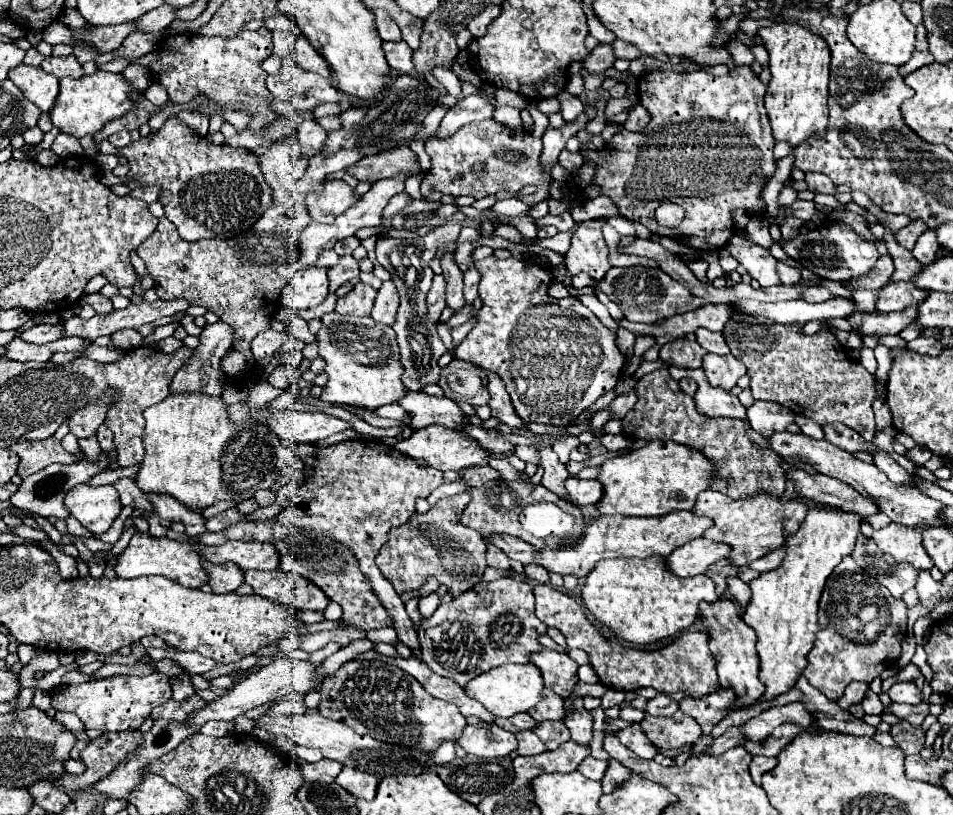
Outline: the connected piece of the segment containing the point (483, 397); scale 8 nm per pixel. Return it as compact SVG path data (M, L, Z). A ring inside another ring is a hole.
M457 357L441 371L439 385L445 391L445 397L453 401L465 401L469 405L485 405L489 401L485 371Z

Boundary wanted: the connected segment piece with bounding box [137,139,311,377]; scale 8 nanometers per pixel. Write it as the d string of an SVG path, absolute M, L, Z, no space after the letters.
M279 139L279 141L275 141L275 145L263 155L263 157L259 157L259 163L261 163L261 169L263 169L263 175L265 175L265 181L269 183L269 187L273 189L273 203L271 203L271 207L259 217L259 221L257 221L257 225L253 225L249 231L245 231L245 235L247 237L235 237L235 239L227 239L227 241L221 241L221 239L199 239L199 241L193 241L193 243L189 243L189 241L185 241L185 239L181 239L179 237L179 233L177 233L177 229L175 229L175 225L167 219L167 217L161 217L159 219L159 225L157 225L157 231L153 233L153 237L149 237L139 249L137 249L137 255L145 261L145 265L147 265L147 271L149 271L149 275L153 277L153 289L157 291L157 295L159 295L159 299L163 299L163 301L171 301L171 299L185 299L189 305L201 305L201 307L205 307L207 311L213 311L223 323L227 323L227 325L231 325L231 329L233 329L233 341L231 341L231 349L225 353L225 357L223 357L223 363L221 363L221 367L223 367L223 371L227 373L227 375L231 375L231 377L237 377L237 375L243 375L243 373L247 373L249 369L253 369L253 365L255 365L255 359L253 359L253 353L251 353L251 341L253 341L253 337L259 333L259 331L265 331L265 329L269 329L271 327L271 319L273 319L273 315L277 313L277 309L279 309L279 297L281 297L281 293L283 293L283 287L291 281L291 277L293 277L293 271L295 271L295 265L297 265L297 261L299 261L299 255L301 255L301 251L299 251L299 235L301 235L301 231L311 223L311 217L309 217L309 213L305 213L305 205L299 205L299 201L295 201L297 199L297 195L295 195L295 183L297 183L297 179L291 175L291 161L297 161L297 159L293 159L293 143L287 143L285 139Z

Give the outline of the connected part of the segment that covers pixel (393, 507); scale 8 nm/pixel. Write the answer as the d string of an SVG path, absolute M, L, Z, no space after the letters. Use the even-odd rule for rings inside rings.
M363 439L337 443L325 449L315 449L313 445L299 445L295 451L301 453L305 465L315 467L315 475L309 483L305 483L295 497L287 501L287 507L281 509L281 513L269 521L257 521L257 523L235 523L219 533L205 531L199 537L189 537L191 541L203 543L203 545L221 545L231 539L241 541L261 541L261 543L273 543L281 537L287 537L289 533L297 531L309 531L309 533L325 533L327 537L333 537L335 541L341 541L343 545L349 545L353 549L361 571L371 579L373 591L377 593L379 601L389 609L389 615L393 617L393 629L397 631L397 637L411 647L413 655L417 657L417 631L413 629L413 621L405 611L405 605L401 597L395 593L393 585L383 577L383 573L375 565L375 557L381 549L381 545L389 539L389 529L393 525L403 525L409 521L409 517L415 513L415 501L419 497L429 497L433 489L437 489L443 483L443 473L433 467L423 467L415 459L405 457L395 447L389 449L385 445L369 443ZM313 451L319 451L319 457L311 457Z

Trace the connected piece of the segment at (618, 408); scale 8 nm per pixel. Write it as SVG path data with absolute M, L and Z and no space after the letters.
M631 389L629 393L623 393L619 395L613 403L611 403L611 413L613 413L613 419L623 419L625 413L629 409L633 409L633 405L637 403L637 393Z

